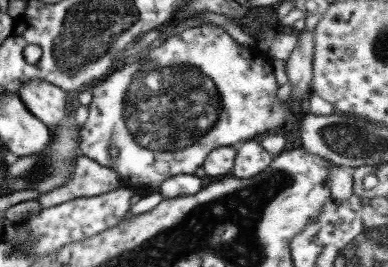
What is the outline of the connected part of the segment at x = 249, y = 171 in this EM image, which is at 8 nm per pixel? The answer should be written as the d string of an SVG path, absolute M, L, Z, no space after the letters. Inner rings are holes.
M256 139L247 140L240 143L232 173L239 179L249 179L265 171L274 158Z

